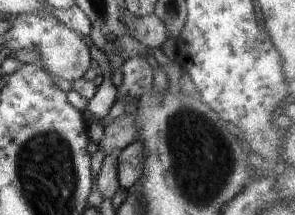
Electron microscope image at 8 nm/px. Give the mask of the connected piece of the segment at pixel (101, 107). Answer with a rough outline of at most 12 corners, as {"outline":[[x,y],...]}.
{"outline":[[94,45],[91,58],[101,69],[103,80],[90,98],[88,109],[105,118],[117,99],[111,66]]}

